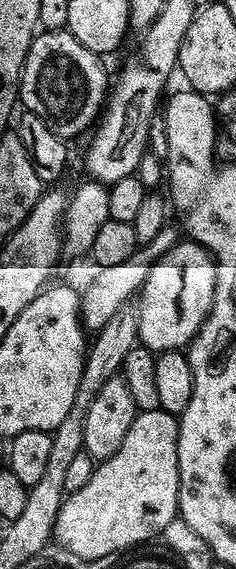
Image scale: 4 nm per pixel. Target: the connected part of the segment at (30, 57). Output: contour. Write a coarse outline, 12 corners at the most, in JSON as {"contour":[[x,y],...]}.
{"contour":[[67,30],[38,31],[19,100],[58,136],[94,127],[111,76]]}

